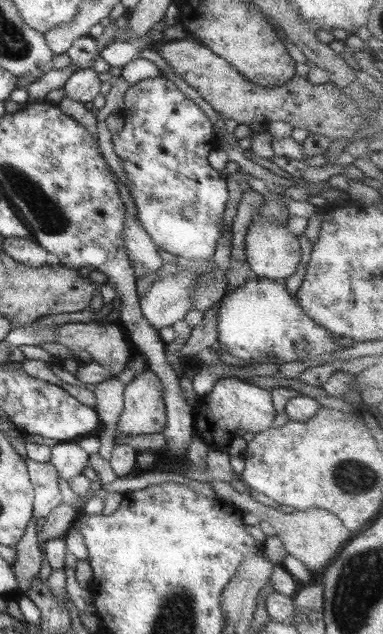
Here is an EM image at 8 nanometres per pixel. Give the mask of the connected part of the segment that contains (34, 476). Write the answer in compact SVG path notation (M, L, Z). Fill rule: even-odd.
M28 458L25 463L35 492L33 516L44 519L63 503L59 474L49 462L41 463Z

